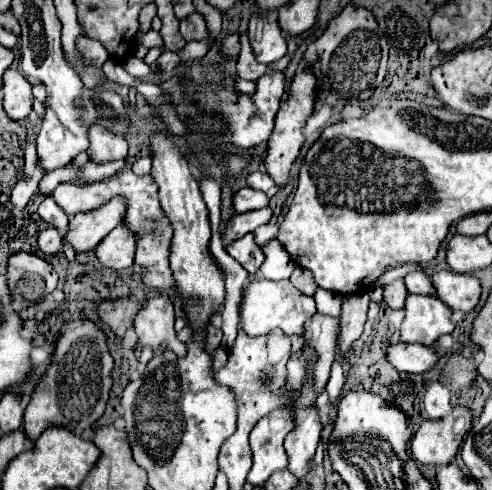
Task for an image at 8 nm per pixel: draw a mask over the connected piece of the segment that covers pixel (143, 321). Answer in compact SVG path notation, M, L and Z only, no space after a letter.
M151 292L147 296L147 300L143 302L143 308L139 310L139 316L135 318L135 332L137 332L139 344L149 346L153 350L153 354L163 354L165 350L169 350L177 356L185 356L187 346L177 340L177 332L175 332L173 324L175 324L175 310L173 310L173 304L171 304L169 296L159 294L159 292Z

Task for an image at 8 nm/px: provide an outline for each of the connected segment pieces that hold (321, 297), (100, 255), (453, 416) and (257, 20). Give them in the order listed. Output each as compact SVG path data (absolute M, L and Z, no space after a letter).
M319 288L315 292L317 310L323 312L323 314L329 314L329 316L335 316L335 318L341 316L341 302L343 302L343 298L345 296L335 294L335 292L329 292L329 290L323 290L323 288Z
M113 228L101 244L95 248L95 256L101 262L101 266L111 270L125 270L133 266L135 256L135 238L127 228Z
M455 406L443 420L425 420L411 440L411 454L421 464L447 466L471 428L471 410Z
M255 14L249 20L249 42L259 62L271 64L285 56L287 44L277 22L269 22L265 14Z

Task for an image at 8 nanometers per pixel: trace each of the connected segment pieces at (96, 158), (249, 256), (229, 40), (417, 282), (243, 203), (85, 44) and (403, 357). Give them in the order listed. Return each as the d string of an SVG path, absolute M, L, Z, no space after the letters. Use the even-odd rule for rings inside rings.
M91 128L91 148L87 150L89 160L103 164L113 160L127 158L127 140L115 140L115 136L107 136L103 128Z
M247 234L231 244L225 246L225 250L229 252L229 256L233 256L249 274L255 274L261 264L265 262L265 254L261 250L259 244L255 244L255 236Z
M239 34L227 36L223 40L223 44L221 44L221 56L223 58L233 58L233 56L239 54L239 50L241 50L241 46L239 46Z
M409 272L405 280L411 294L435 294L433 282L425 272Z
M245 186L235 194L235 212L237 214L267 208L267 206L269 206L269 196L265 192L259 192L259 190Z
M79 38L77 42L77 50L81 52L83 60L95 68L101 68L109 56L107 56L107 50L97 42L97 40L87 40L87 38Z
M391 344L387 352L387 360L393 368L399 372L411 372L411 374L423 374L431 368L435 368L439 356L433 346L423 344Z

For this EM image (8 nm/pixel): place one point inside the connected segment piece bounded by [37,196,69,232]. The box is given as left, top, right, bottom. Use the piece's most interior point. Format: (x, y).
(48, 210)

